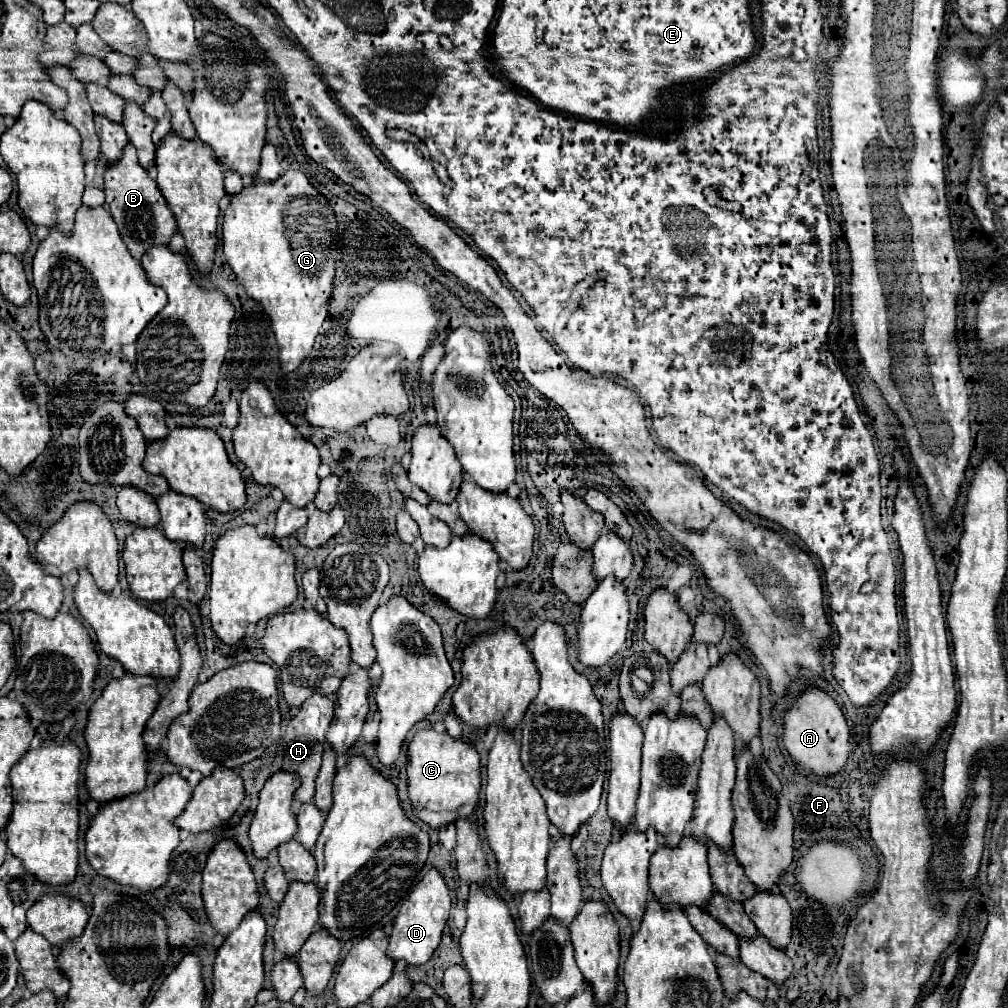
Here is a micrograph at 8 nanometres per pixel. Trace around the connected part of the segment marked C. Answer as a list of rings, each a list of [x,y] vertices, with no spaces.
[[[419,732],[409,744],[407,762],[409,804],[415,816],[433,830],[447,828],[459,818],[469,818],[479,802],[479,754],[467,740],[453,740],[447,732]]]

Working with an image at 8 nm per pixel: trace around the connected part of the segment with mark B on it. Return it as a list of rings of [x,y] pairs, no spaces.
[[[129,144],[125,148],[123,158],[117,164],[107,168],[105,196],[107,196],[105,204],[107,204],[113,220],[119,226],[119,234],[135,260],[139,260],[149,248],[153,248],[157,244],[169,244],[171,236],[177,232],[175,216],[169,210],[155,180],[151,180],[151,176],[139,166],[133,144]]]

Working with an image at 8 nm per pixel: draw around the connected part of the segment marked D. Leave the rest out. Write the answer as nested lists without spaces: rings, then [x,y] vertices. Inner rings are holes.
[[[433,868],[413,888],[413,892],[403,902],[397,918],[393,920],[393,930],[389,934],[387,956],[391,960],[395,960],[395,962],[397,960],[405,960],[409,966],[425,964],[433,956],[433,952],[437,950],[437,946],[441,942],[441,934],[443,934],[445,922],[449,918],[449,910],[451,910],[449,890],[445,886],[443,876]]]

